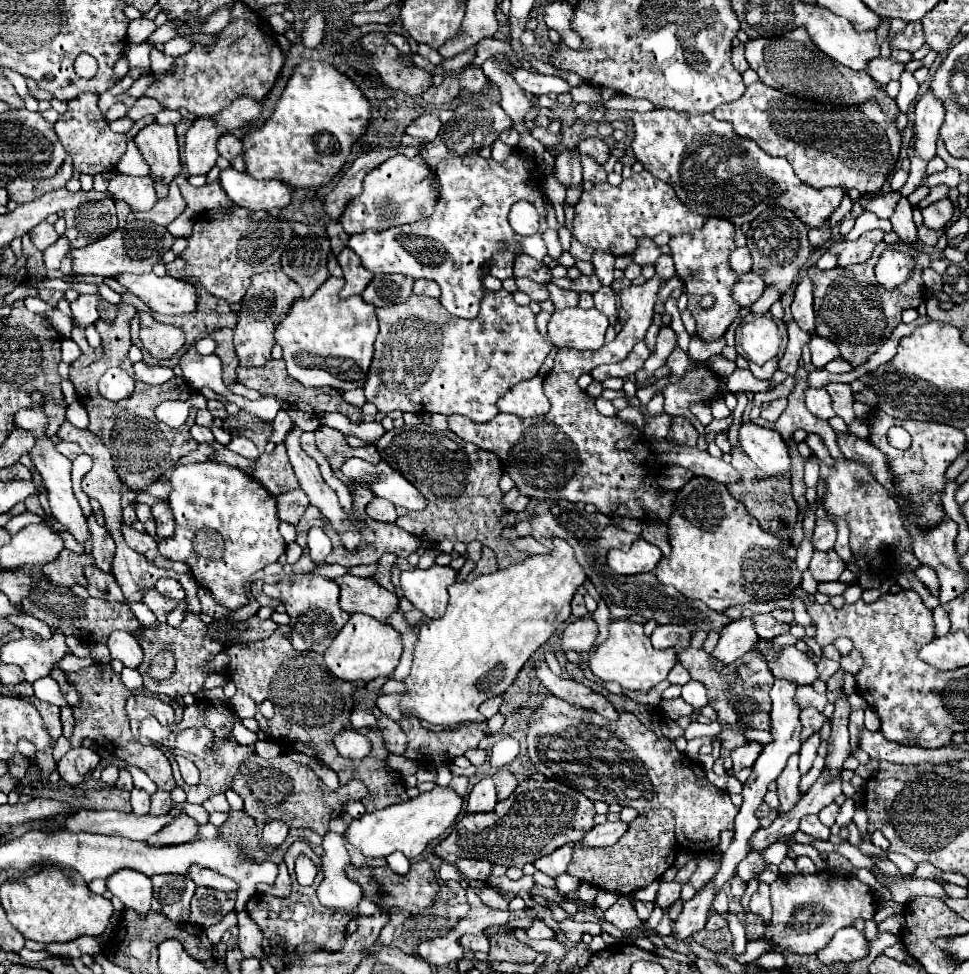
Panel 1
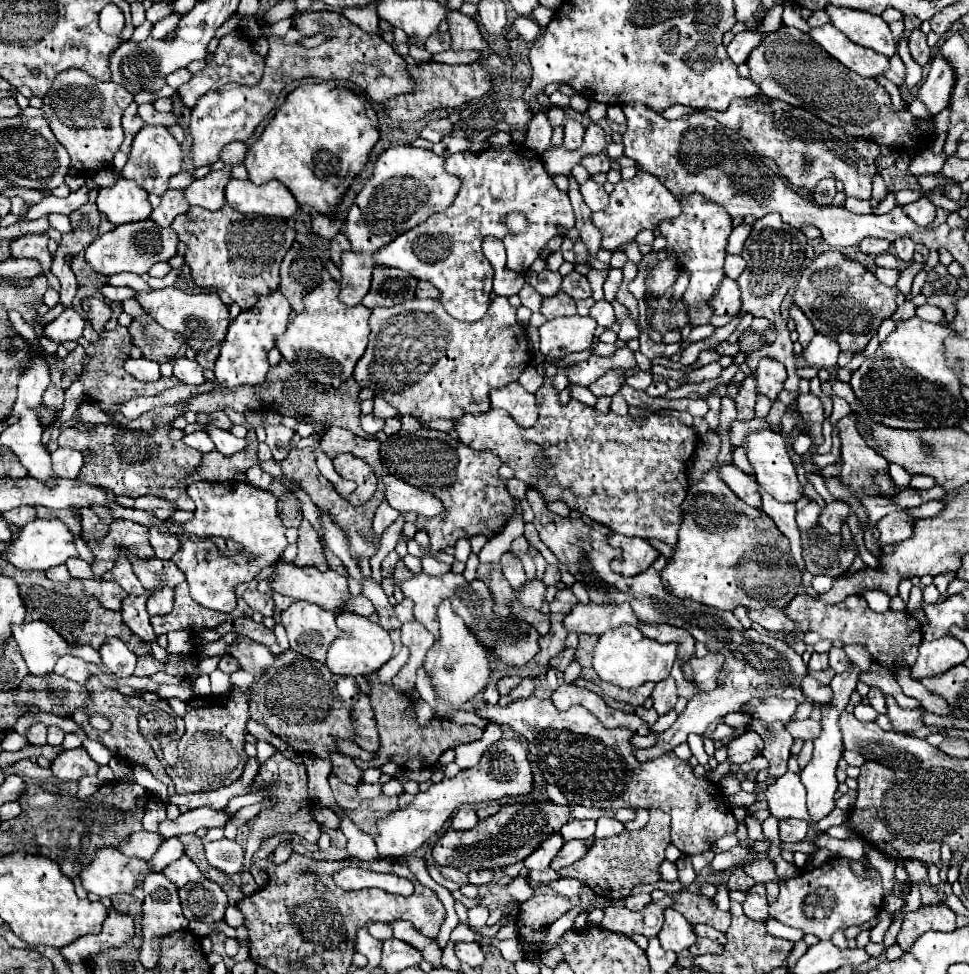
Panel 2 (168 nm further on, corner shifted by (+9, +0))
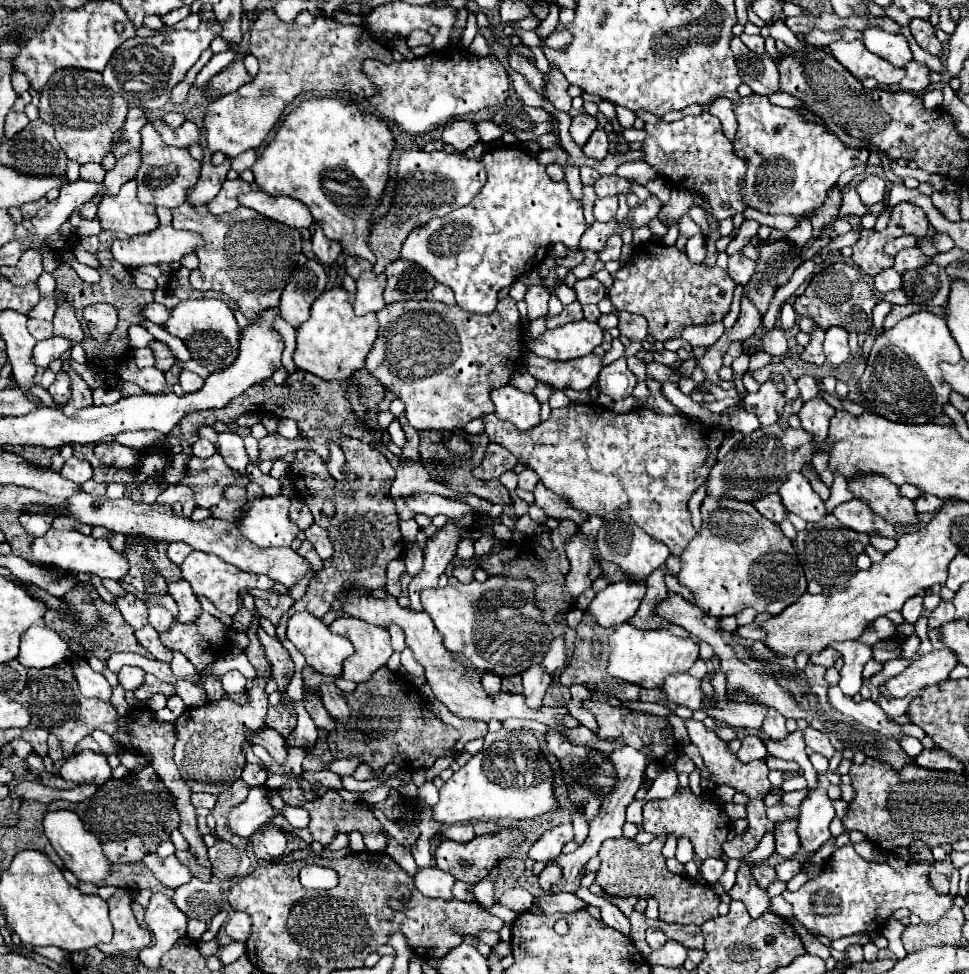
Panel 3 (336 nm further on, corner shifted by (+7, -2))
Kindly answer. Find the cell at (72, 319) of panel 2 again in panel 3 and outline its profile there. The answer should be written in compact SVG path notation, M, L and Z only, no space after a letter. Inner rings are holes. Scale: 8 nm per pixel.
M51 335L43 341L37 341L33 349L35 363L39 363L39 367L47 367L53 359L61 357L69 349L71 349L71 339L67 339L65 335Z

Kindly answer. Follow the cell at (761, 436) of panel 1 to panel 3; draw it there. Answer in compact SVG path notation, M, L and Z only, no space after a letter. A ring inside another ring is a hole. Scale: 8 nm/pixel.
M793 471L787 481L779 487L779 497L789 513L799 515L805 521L819 521L827 515L823 499L813 491L811 483L797 471Z

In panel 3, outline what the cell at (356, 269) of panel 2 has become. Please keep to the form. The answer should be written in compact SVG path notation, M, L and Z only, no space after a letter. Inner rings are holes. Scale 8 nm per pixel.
M363 271L357 279L357 291L355 291L355 315L367 315L371 311L379 311L385 307L383 301L383 287L385 287L385 275L375 275L373 271Z

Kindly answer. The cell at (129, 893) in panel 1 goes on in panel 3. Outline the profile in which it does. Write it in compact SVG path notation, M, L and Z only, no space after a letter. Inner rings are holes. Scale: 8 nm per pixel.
M53 811L53 813L47 813L45 819L43 819L43 827L45 827L45 835L51 841L53 849L59 853L59 857L65 863L65 867L79 881L99 885L101 881L105 881L107 877L111 877L113 863L105 857L103 849L101 849L101 841L83 827L81 819L75 813L71 813L71 811Z

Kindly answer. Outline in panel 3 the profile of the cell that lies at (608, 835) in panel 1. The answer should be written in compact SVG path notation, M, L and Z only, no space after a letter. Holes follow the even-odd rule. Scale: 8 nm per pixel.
M547 863L547 867L543 869L543 873L539 875L539 885L543 889L551 889L553 885L561 883L563 881L563 873L561 873L561 867L557 863Z

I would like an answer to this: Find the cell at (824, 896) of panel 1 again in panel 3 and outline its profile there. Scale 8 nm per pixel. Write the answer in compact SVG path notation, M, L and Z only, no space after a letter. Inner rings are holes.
M853 845L837 849L831 859L825 863L819 877L807 881L797 891L785 889L781 895L793 907L793 917L803 923L807 929L821 933L829 941L847 937L853 933L873 933L881 931L887 923L887 917L899 909L907 907L911 913L919 915L921 921L933 923L945 915L953 905L953 897L937 895L935 889L927 885L929 865L913 863L901 871L891 869L887 863L869 863L859 857Z

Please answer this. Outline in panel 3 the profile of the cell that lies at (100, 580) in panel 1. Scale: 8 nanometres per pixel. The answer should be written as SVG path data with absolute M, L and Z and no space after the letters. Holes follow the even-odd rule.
M125 593L121 597L115 597L113 605L121 611L123 619L133 629L139 629L139 627L143 627L147 623L147 605L145 605L145 601L137 599L133 593Z

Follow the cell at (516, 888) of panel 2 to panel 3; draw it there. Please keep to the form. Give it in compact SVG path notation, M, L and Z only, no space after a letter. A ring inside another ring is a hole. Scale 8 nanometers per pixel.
M541 893L533 897L533 907L547 913L557 913L557 911L567 913L567 911L583 909L587 905L583 905L583 901L575 893Z

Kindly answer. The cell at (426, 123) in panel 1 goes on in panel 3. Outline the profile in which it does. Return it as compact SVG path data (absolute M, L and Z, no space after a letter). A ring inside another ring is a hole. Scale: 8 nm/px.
M451 121L441 131L441 141L447 145L453 145L455 149L463 151L479 141L479 135L475 131L473 121Z

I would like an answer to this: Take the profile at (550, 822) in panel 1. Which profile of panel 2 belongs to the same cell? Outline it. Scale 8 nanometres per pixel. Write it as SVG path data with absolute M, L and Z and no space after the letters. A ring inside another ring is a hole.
M529 803L529 805L507 805L493 817L479 821L471 831L447 831L439 837L433 847L433 859L437 865L453 865L463 873L479 869L503 869L523 861L545 841L551 833L559 831L569 821L571 807L547 803Z

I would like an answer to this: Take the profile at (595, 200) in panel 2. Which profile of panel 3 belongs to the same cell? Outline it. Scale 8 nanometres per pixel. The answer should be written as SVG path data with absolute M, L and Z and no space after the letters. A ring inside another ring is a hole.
M603 197L603 199L597 199L595 205L593 205L593 215L597 221L609 221L613 219L617 213L617 197Z

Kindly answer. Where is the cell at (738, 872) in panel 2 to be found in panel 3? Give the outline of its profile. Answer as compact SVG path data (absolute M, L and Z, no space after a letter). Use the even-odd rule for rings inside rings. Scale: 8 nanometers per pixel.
M761 863L761 865L753 867L751 871L753 871L755 881L757 881L757 883L759 883L759 887L763 887L763 889L767 889L767 885L775 879L775 869L773 869L773 867L769 867L769 865L765 865L765 863Z

